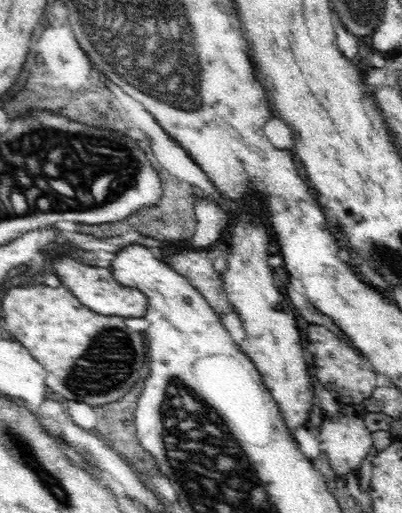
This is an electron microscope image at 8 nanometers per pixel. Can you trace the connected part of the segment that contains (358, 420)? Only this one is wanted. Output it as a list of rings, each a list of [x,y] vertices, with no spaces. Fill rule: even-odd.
[[[350,405],[340,407],[339,419],[324,418],[317,438],[323,445],[327,459],[337,477],[346,477],[347,473],[357,472],[361,459],[373,446],[373,439],[367,426],[363,424],[363,415],[359,415]]]

